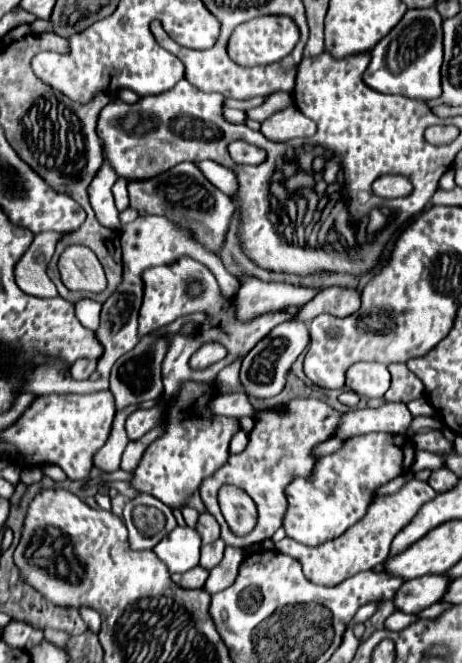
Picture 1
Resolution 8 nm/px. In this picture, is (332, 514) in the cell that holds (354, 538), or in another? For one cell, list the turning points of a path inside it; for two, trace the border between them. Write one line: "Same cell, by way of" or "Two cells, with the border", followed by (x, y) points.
Two cells, with the border (309, 547), (323, 546), (323, 543), (328, 543), (344, 535), (345, 531), (348, 531), (357, 521), (360, 521), (365, 516), (369, 505), (374, 501)

